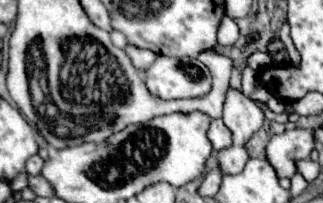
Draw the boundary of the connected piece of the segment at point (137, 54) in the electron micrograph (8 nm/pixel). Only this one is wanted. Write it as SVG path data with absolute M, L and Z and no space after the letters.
M126 46L126 54L130 56L132 64L134 64L138 70L142 70L142 72L156 60L156 54L154 54L154 52L142 50L142 48L136 48L136 46Z

